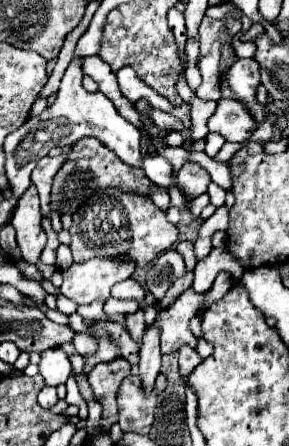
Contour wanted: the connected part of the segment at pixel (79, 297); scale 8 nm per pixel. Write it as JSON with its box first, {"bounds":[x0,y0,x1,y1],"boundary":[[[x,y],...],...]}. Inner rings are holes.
{"bounds":[60,258,136,304],"boundary":[[[92,258],[82,264],[72,264],[64,274],[60,292],[76,304],[90,304],[94,300],[108,300],[110,288],[128,280],[136,270],[132,260]]]}

